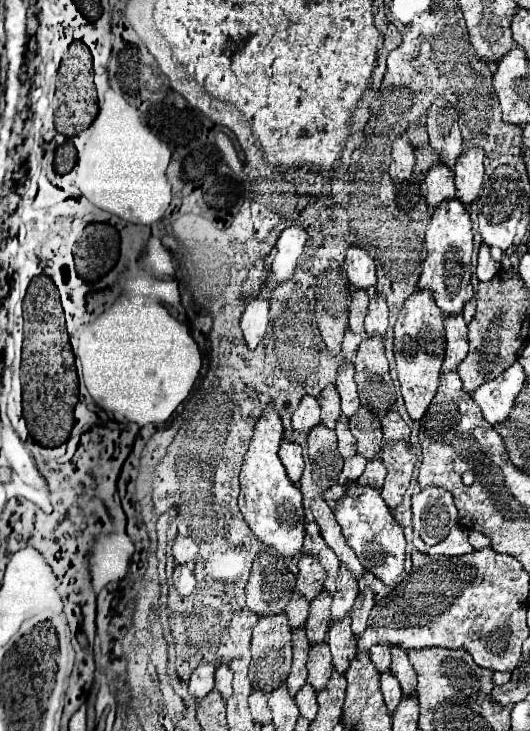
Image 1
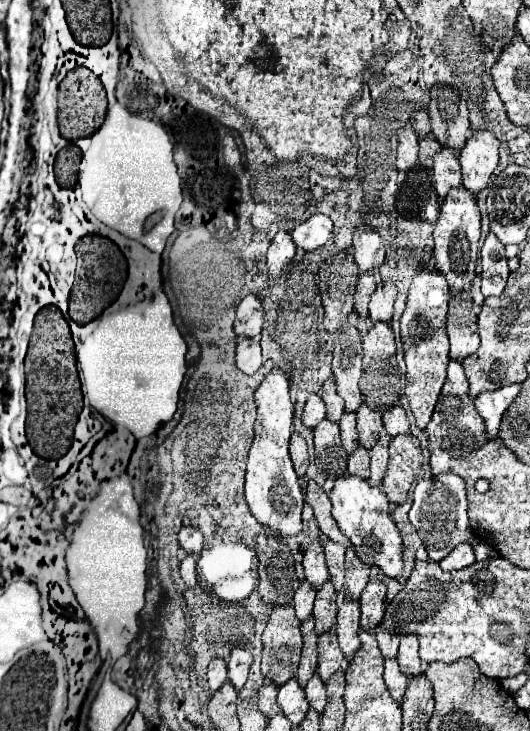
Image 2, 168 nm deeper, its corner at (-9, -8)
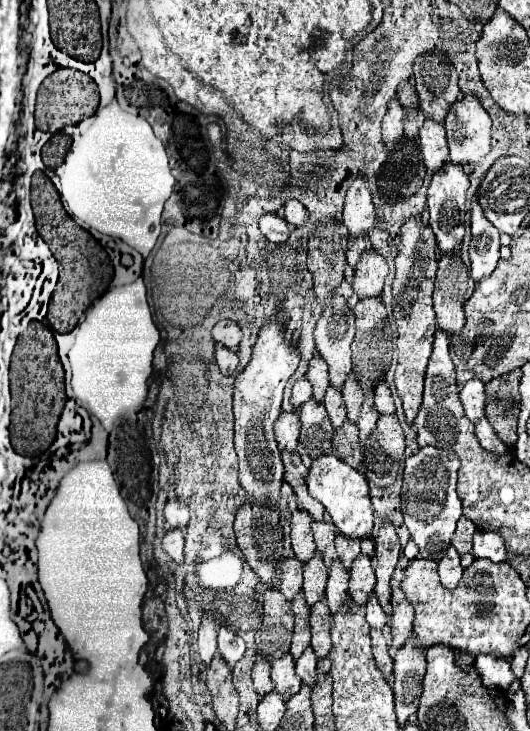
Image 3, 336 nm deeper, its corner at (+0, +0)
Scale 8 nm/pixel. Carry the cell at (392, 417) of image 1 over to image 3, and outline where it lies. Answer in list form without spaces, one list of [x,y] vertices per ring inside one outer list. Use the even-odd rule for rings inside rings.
[[[385,382],[375,386],[375,406],[377,406],[379,414],[395,414],[393,396],[391,396],[391,390]]]

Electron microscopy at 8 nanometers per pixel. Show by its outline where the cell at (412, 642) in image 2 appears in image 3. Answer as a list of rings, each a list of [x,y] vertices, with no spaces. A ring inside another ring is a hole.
[[[393,588],[393,628],[391,628],[391,646],[399,648],[407,636],[411,636],[413,628],[413,608],[405,598],[401,588]]]

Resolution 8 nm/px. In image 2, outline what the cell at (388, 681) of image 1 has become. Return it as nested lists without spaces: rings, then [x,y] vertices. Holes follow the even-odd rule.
[[[386,660],[384,662],[384,680],[386,680],[386,686],[390,690],[390,696],[394,698],[396,704],[400,704],[400,700],[406,692],[406,686],[408,686],[408,678],[404,678],[396,660]]]

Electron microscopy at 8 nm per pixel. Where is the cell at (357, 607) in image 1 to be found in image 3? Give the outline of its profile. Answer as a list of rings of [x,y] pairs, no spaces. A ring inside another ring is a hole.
[[[365,554],[353,560],[353,566],[349,570],[349,594],[357,604],[365,604],[367,598],[373,592],[375,586],[375,568],[373,560]]]

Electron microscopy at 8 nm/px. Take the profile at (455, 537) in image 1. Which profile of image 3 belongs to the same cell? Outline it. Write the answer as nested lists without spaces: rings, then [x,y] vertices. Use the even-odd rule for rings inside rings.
[[[449,546],[447,554],[443,556],[443,560],[439,562],[439,576],[441,576],[441,584],[445,588],[457,588],[459,580],[463,574],[463,566],[459,564],[459,552]]]

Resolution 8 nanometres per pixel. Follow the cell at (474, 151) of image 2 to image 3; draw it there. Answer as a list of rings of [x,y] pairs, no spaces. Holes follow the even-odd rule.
[[[461,94],[459,100],[451,104],[443,124],[447,130],[451,162],[469,164],[489,154],[491,118],[475,94]]]

